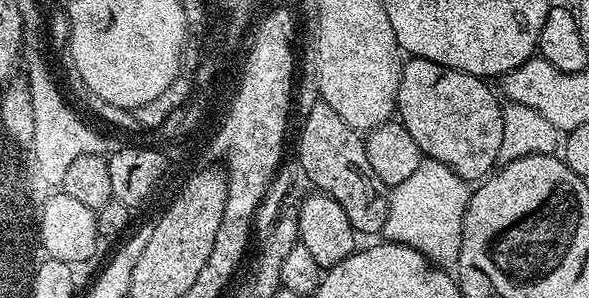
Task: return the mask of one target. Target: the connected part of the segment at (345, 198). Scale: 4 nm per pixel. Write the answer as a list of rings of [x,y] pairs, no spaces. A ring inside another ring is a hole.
[[[314,103],[308,109],[298,137],[298,165],[303,175],[315,185],[317,192],[330,196],[344,209],[356,234],[381,234],[388,219],[390,194],[380,175],[372,171],[372,163],[368,163],[363,134],[344,123],[328,105]]]

